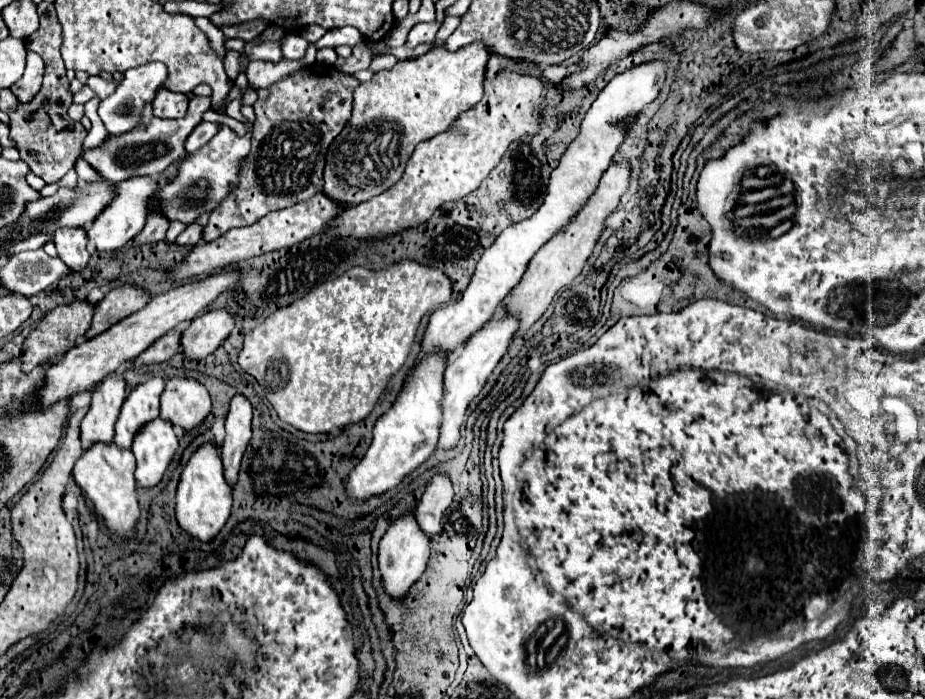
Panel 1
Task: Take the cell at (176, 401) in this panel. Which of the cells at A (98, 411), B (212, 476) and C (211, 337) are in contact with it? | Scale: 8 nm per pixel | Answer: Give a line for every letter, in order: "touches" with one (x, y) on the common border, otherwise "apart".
A: apart
B: apart
C: apart

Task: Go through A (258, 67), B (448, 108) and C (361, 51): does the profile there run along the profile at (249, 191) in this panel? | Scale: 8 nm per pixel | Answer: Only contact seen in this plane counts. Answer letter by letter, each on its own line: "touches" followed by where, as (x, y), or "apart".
A: touches (286, 75)
B: touches (335, 137)
C: touches (341, 71)

